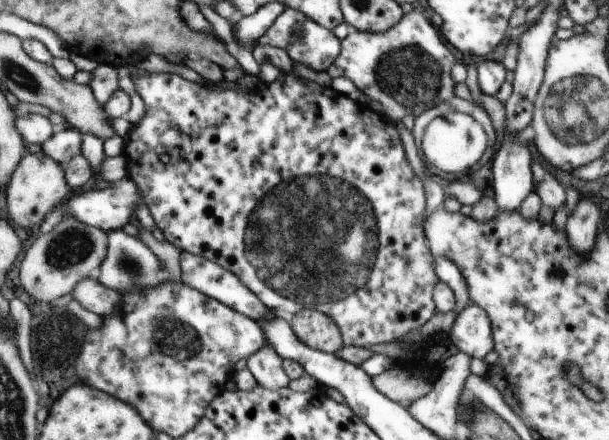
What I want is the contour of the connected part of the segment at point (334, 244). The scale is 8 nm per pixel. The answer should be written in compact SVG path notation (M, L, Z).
M138 67L133 70L131 78L137 94L146 104L146 115L125 137L122 157L127 164L128 177L137 184L143 203L149 208L156 228L163 232L167 242L181 251L208 258L233 272L267 308L288 322L303 307L321 307L340 328L345 347L370 347L403 340L411 332L420 330L433 317L436 313L434 288L440 278L435 274L433 253L425 242L425 190L421 180L411 170L398 128L393 122L368 105L355 102L331 87L321 86L304 77L297 78L293 74L280 73L274 82L262 82L252 90L206 86L206 81L197 84L165 72L147 74Z

